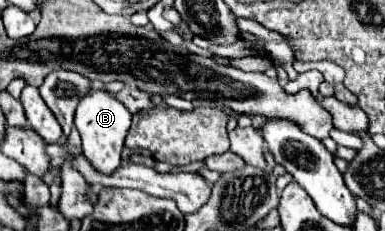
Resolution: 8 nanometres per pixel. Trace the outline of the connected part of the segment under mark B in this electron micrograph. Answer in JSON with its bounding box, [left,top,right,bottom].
[75,88,131,174]

